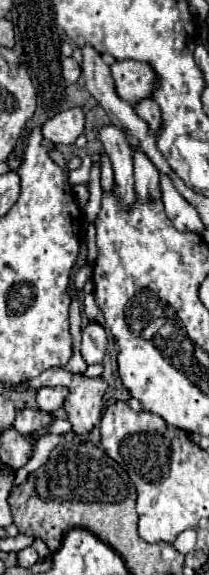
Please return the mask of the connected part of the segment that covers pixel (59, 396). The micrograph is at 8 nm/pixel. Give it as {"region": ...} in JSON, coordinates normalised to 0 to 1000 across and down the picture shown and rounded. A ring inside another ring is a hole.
{"region":[[[201,675],[182,685],[172,685],[172,706],[230,720],[268,717],[306,692],[316,692],[325,678],[316,675]]]}

